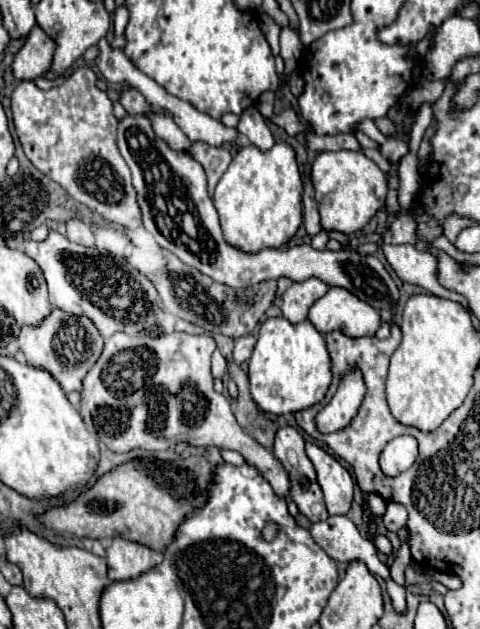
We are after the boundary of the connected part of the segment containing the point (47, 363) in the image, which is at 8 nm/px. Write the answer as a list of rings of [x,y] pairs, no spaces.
[[[53,309],[51,317],[47,317],[43,325],[23,329],[17,341],[27,363],[31,367],[51,373],[65,393],[81,389],[85,373],[91,369],[91,365],[95,365],[103,349],[103,337],[99,337],[99,331],[95,329],[95,325],[91,325],[91,321],[75,319],[69,313],[63,313],[61,309]]]

